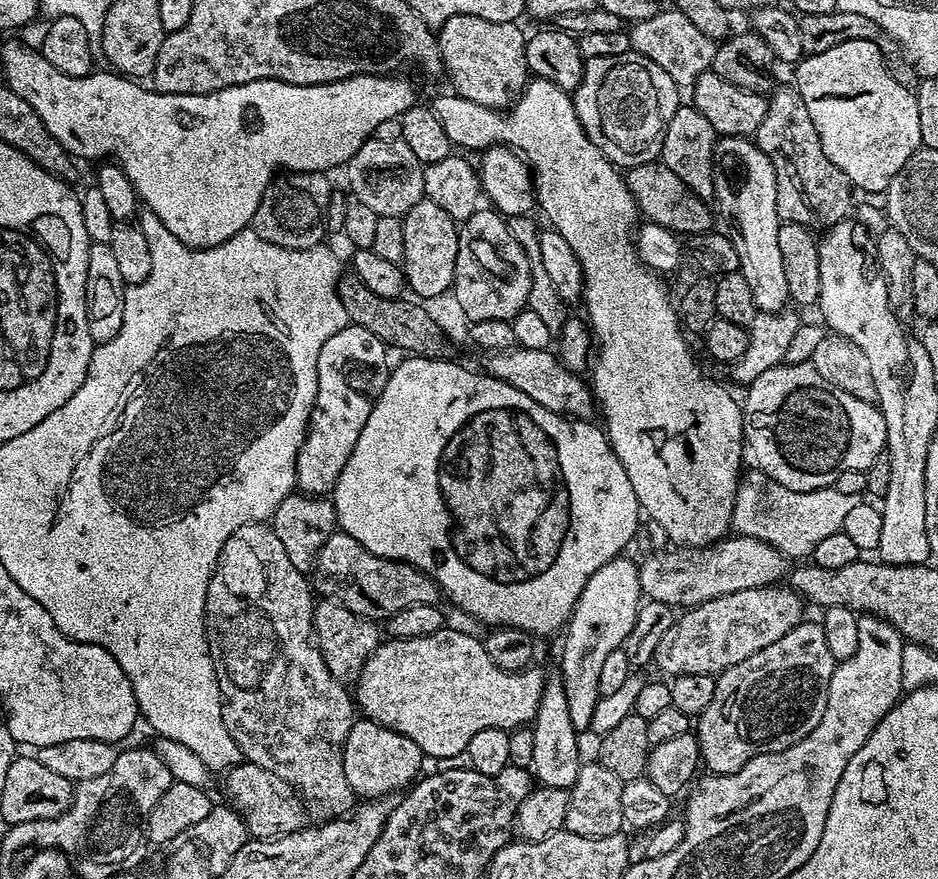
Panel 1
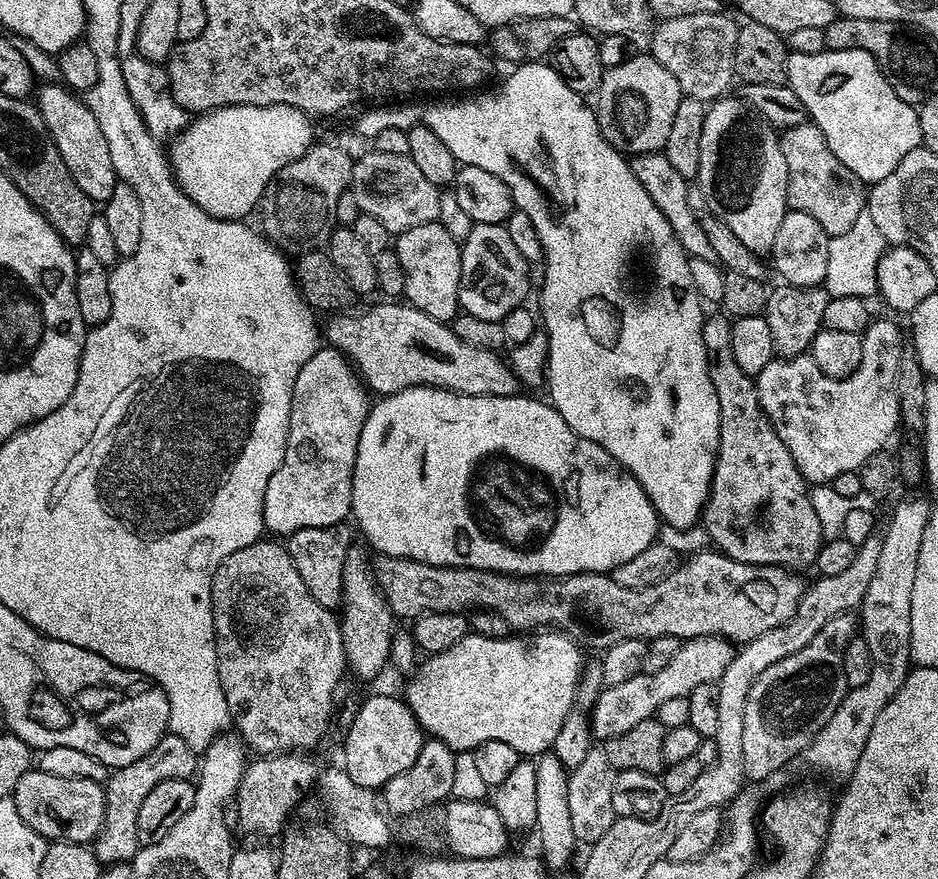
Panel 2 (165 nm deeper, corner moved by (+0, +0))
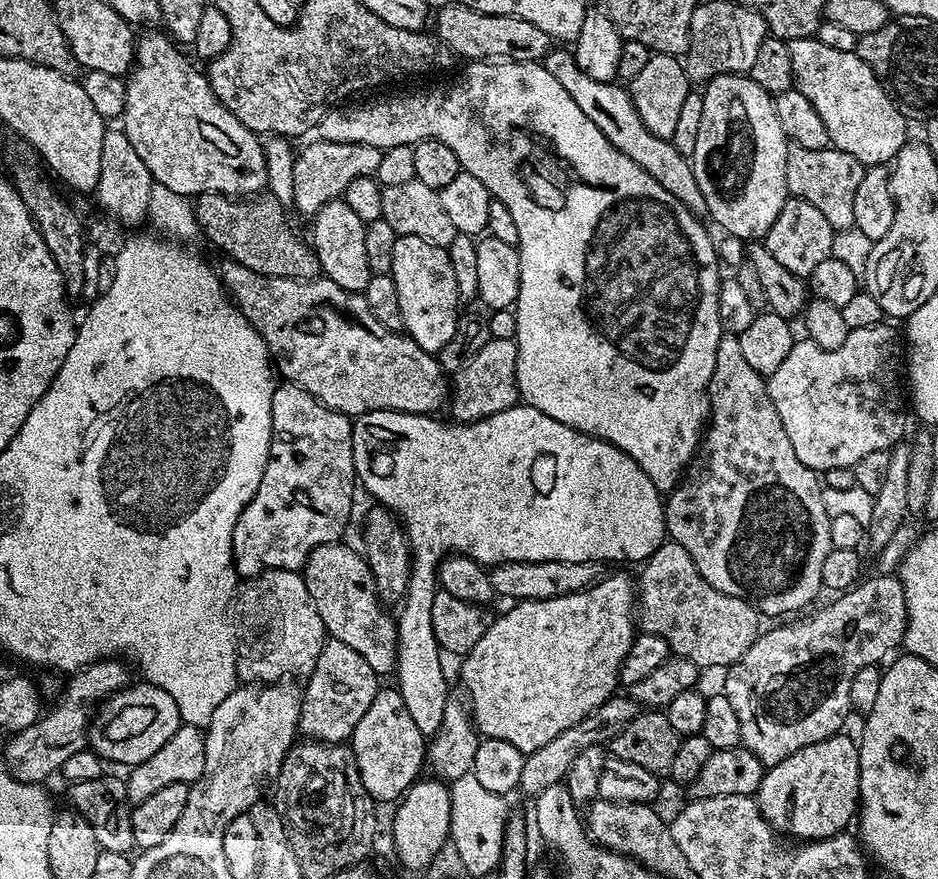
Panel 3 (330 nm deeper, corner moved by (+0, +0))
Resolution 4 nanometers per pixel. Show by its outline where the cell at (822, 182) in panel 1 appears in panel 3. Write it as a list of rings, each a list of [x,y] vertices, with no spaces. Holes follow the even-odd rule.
[[[792,144],[786,158],[786,182],[789,193],[795,199],[810,202],[830,222],[833,230],[843,230],[854,225],[854,190],[858,190],[858,182],[862,182],[866,166],[854,158],[854,154],[846,154],[834,147],[822,150],[810,150]]]

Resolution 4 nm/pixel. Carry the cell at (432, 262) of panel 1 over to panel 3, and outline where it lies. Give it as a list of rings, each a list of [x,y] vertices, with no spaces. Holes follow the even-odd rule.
[[[397,236],[390,275],[398,290],[398,310],[402,314],[403,331],[418,342],[422,350],[440,353],[442,346],[446,346],[454,334],[456,318],[462,308],[458,282],[454,282],[454,266],[450,266],[447,248],[434,246],[434,242],[426,242],[426,238]]]

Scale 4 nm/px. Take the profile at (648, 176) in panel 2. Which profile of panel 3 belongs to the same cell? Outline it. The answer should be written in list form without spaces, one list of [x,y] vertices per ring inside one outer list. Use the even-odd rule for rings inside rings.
[[[553,47],[552,51],[546,53],[542,63],[546,70],[550,70],[550,74],[554,74],[554,78],[558,78],[558,82],[562,82],[566,94],[574,98],[574,103],[582,110],[582,114],[586,114],[586,118],[590,118],[590,122],[594,122],[594,126],[598,126],[598,130],[602,130],[602,134],[606,134],[609,142],[622,150],[622,154],[626,154],[630,162],[638,162],[638,166],[642,166],[646,174],[653,176],[667,192],[674,194],[674,198],[678,198],[678,202],[682,202],[682,206],[686,206],[690,214],[707,217],[706,197],[698,186],[698,178],[694,178],[691,159],[682,155],[671,140],[658,138],[658,134],[646,130],[646,124],[642,122],[642,118],[638,118],[638,110],[627,87],[616,82],[598,82],[590,78],[590,74],[586,74],[578,66],[575,55],[564,48],[567,47]]]

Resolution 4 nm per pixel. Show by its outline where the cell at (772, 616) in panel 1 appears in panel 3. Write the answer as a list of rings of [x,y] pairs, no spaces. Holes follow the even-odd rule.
[[[613,694],[605,704],[598,706],[598,710],[582,718],[582,722],[570,726],[570,730],[562,730],[562,734],[558,734],[558,738],[552,739],[551,742],[546,742],[546,746],[527,753],[522,766],[519,791],[525,792],[528,798],[534,798],[540,792],[547,792],[550,786],[560,784],[567,777],[574,758],[578,758],[578,754],[586,750],[586,746],[604,746],[614,739],[638,714],[638,705],[631,695],[620,695]]]

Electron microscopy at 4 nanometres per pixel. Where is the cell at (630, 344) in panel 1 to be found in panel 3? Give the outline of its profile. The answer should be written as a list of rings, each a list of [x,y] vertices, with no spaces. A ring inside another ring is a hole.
[[[477,60],[468,62],[463,65],[464,69],[460,72],[457,80],[452,80],[449,84],[444,84],[441,88],[428,88],[425,92],[412,92],[409,96],[384,96],[381,100],[372,100],[369,104],[352,104],[356,102],[348,102],[343,106],[333,106],[329,108],[328,113],[321,118],[318,125],[319,139],[326,142],[350,142],[351,144],[365,144],[366,146],[374,146],[378,149],[393,148],[399,144],[410,144],[415,146],[422,139],[437,140],[438,142],[446,142],[446,146],[450,146],[450,150],[454,150],[454,154],[458,158],[461,169],[463,171],[474,174],[474,178],[478,178],[478,182],[482,182],[486,186],[486,190],[492,195],[493,200],[500,200],[506,206],[506,210],[510,210],[510,215],[514,217],[514,222],[518,226],[518,251],[520,253],[520,293],[514,305],[515,316],[517,320],[516,332],[516,349],[518,350],[518,358],[516,359],[516,381],[518,382],[518,390],[520,391],[520,400],[527,402],[532,407],[542,410],[542,414],[546,414],[550,418],[554,418],[558,422],[562,422],[566,426],[570,426],[574,430],[584,432],[587,436],[597,436],[599,440],[604,440],[607,444],[612,444],[618,450],[622,450],[630,458],[634,458],[634,462],[638,462],[638,466],[642,466],[642,470],[650,478],[650,482],[654,482],[654,486],[662,494],[667,494],[680,483],[687,467],[692,463],[697,451],[698,445],[702,440],[702,433],[706,428],[706,421],[710,416],[710,405],[708,402],[708,383],[714,374],[714,358],[718,350],[718,342],[722,335],[722,325],[720,323],[720,315],[718,314],[718,290],[722,279],[722,264],[717,257],[717,241],[710,233],[704,229],[705,221],[701,217],[690,214],[690,210],[686,210],[686,206],[682,206],[682,202],[678,202],[678,198],[674,198],[674,194],[670,194],[666,189],[650,174],[646,174],[646,170],[642,170],[642,166],[638,166],[638,162],[630,162],[630,158],[626,158],[626,154],[622,154],[622,150],[615,148],[606,138],[606,134],[602,134],[602,130],[598,130],[598,126],[594,126],[594,122],[590,122],[590,118],[586,118],[586,114],[582,114],[582,110],[574,103],[574,98],[570,98],[570,94],[566,94],[566,90],[562,87],[562,82],[558,82],[558,78],[554,78],[554,74],[550,74],[550,70],[544,68],[540,62],[522,62],[521,60],[506,60],[503,62],[489,62],[487,60]]]

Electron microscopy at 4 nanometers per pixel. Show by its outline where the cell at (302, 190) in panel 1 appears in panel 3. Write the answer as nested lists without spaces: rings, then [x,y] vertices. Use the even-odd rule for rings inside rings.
[[[319,138],[313,140],[313,144],[306,145],[302,150],[299,149],[296,157],[296,165],[292,171],[291,203],[293,205],[296,204],[297,210],[300,211],[305,218],[315,216],[318,210],[322,210],[322,206],[326,206],[326,202],[341,199],[346,190],[346,186],[350,186],[350,182],[354,182],[354,178],[375,176],[378,170],[378,162],[382,162],[382,151],[374,146],[351,144],[350,142],[326,142]]]

